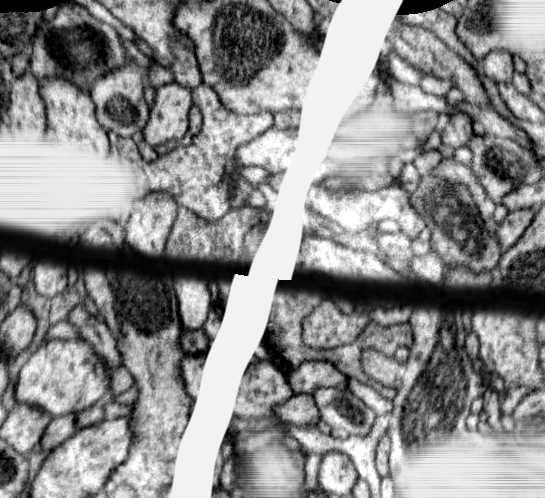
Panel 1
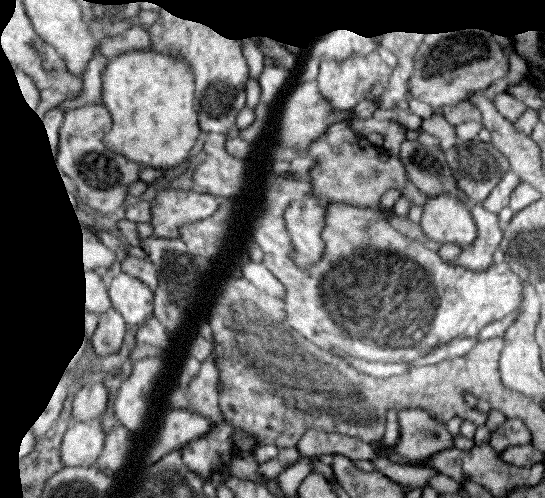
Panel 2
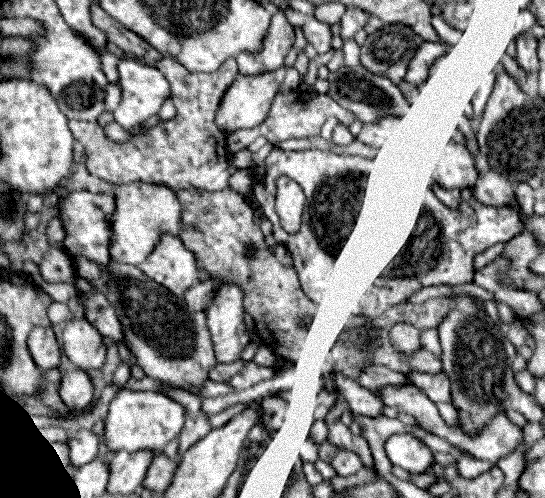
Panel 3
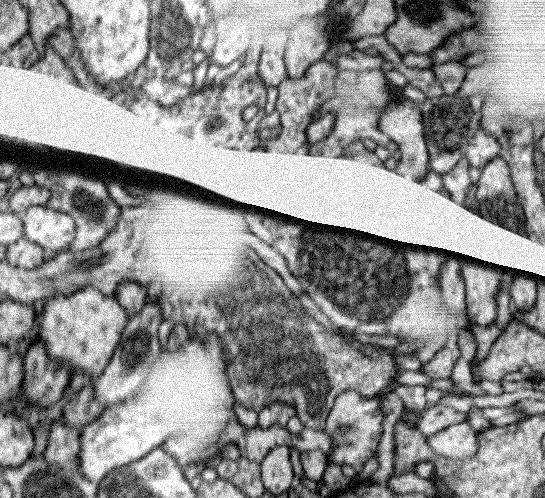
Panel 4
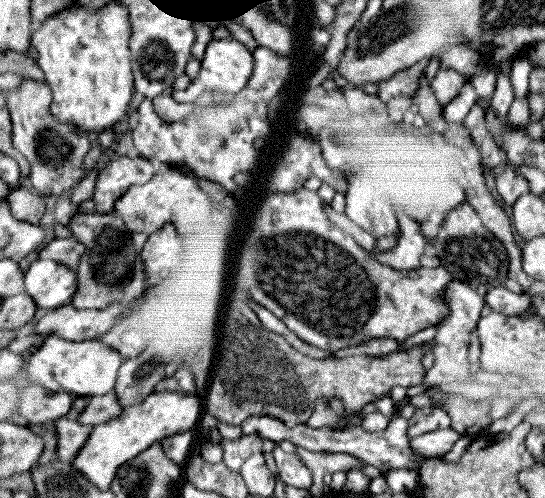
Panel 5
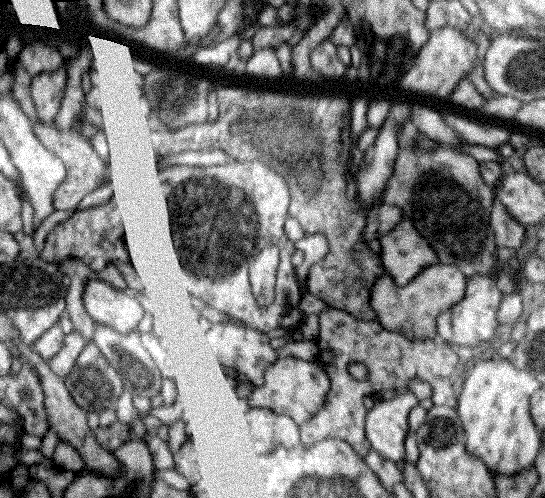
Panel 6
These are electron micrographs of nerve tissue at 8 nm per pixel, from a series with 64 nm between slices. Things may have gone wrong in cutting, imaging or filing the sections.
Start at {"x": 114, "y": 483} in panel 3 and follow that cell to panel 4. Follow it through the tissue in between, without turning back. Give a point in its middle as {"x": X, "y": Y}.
{"x": 39, "y": 384}

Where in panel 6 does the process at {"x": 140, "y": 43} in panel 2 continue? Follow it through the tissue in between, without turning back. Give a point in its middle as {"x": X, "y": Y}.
{"x": 510, "y": 490}

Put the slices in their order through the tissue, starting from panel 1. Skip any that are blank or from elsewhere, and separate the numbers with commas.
1, 3, 6, 2, 5, 4

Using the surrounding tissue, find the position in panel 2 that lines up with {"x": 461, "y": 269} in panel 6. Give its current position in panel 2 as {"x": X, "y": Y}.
{"x": 188, "y": 251}

